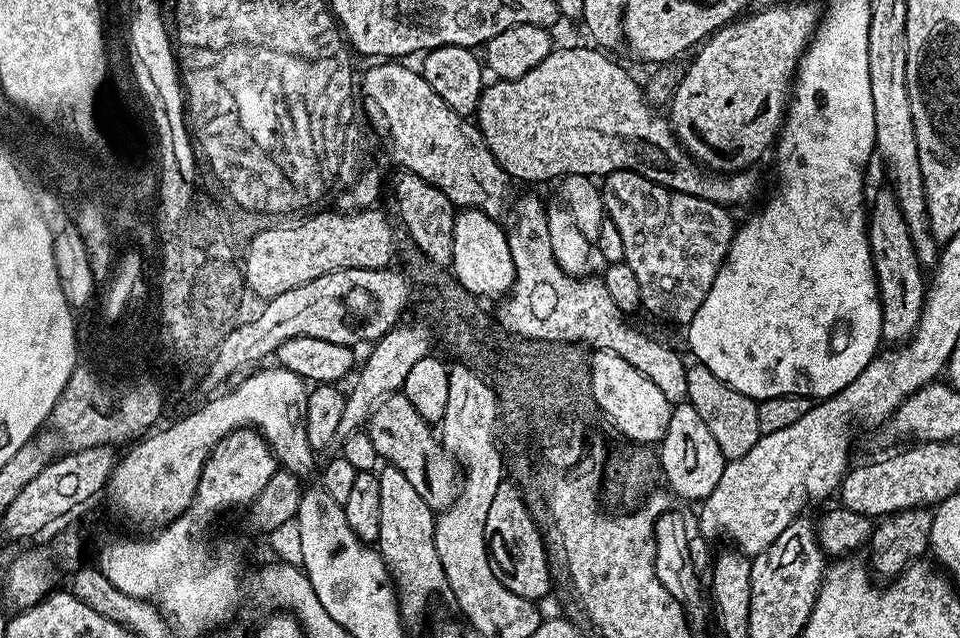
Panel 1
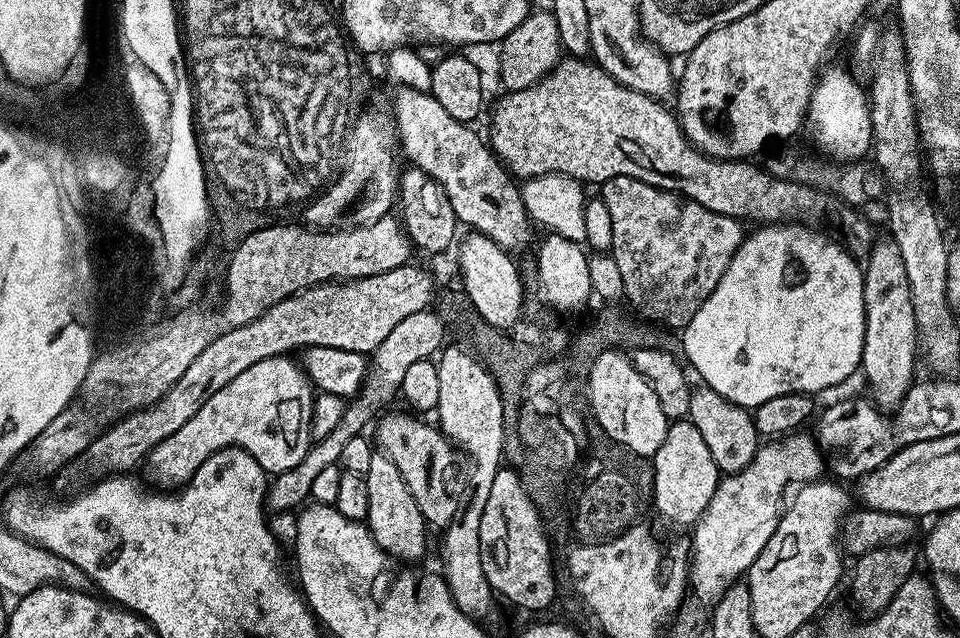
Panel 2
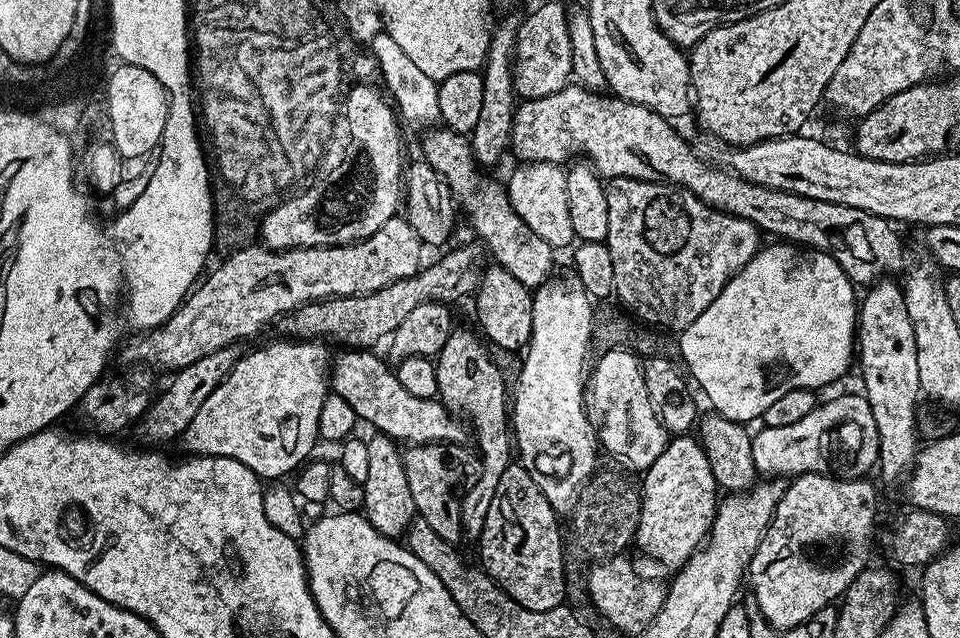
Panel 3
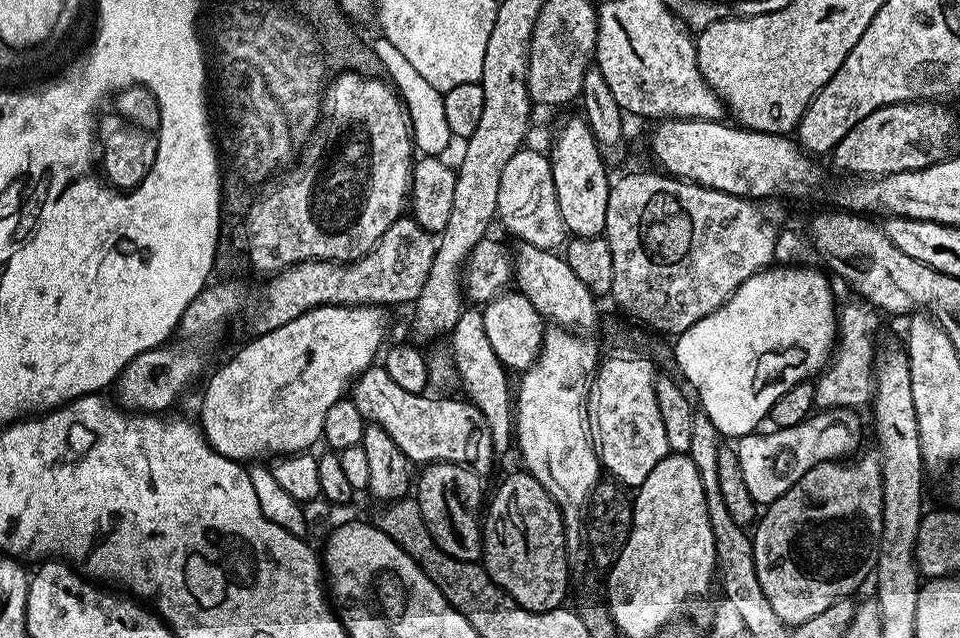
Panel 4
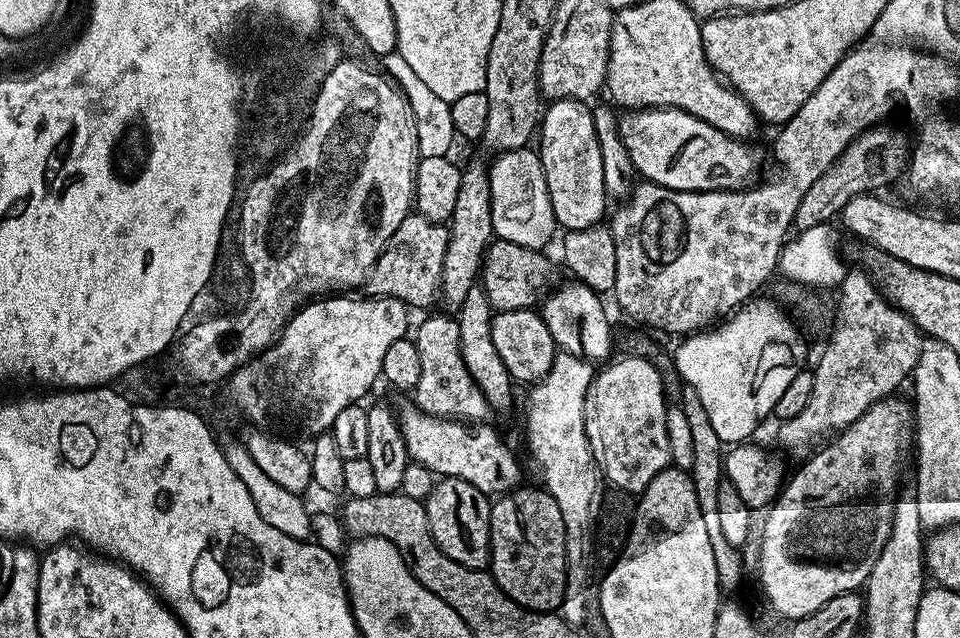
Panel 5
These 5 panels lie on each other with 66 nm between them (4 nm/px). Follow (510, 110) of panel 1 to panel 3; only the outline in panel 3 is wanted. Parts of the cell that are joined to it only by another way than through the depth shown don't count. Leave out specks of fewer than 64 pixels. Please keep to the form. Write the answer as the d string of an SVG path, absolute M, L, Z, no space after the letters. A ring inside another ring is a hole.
M569 82L569 84L565 88L563 88L562 90L558 90L558 94L546 94L546 98L534 98L533 100L525 100L525 101L523 101L523 103L521 103L519 105L519 107L517 107L515 109L515 112L513 114L512 138L511 138L510 148L513 153L516 151L516 156L518 158L517 161L520 161L520 162L550 162L551 164L563 165L565 163L564 160L569 159L568 161L571 161L573 158L576 158L576 157L571 158L571 156L576 156L579 154L579 152L581 152L581 154L584 155L581 157L587 158L590 161L592 167L595 168L596 171L600 173L601 177L604 177L604 178L634 178L635 180L645 180L646 182L654 182L655 184L677 185L681 188L686 189L687 192L694 193L695 196L697 196L699 200L701 200L702 202L706 202L708 205L711 206L711 208L717 208L719 210L719 212L729 212L731 214L731 216L737 216L738 218L746 218L752 224L755 224L756 227L760 229L761 233L768 235L768 232L769 232L769 234L772 235L769 237L779 238L781 241L784 241L784 242L795 242L797 245L800 245L800 246L807 246L810 248L814 248L814 249L816 249L817 252L826 252L826 253L830 254L834 258L834 262L838 262L838 266L842 266L842 270L846 270L846 274L848 275L848 277L850 277L852 279L852 283L857 286L871 286L871 285L875 284L877 280L887 277L889 275L888 268L902 267L901 269L903 269L905 267L904 248L901 245L902 242L901 242L897 232L893 229L895 227L893 226L893 223L891 221L883 219L882 217L880 217L878 215L870 214L868 211L858 210L857 207L844 206L842 203L823 202L822 199L806 198L802 194L794 194L793 192L783 192L782 190L774 190L773 188L767 188L766 186L758 186L754 182L750 182L749 180L744 180L740 176L737 176L735 172L729 170L727 167L719 166L720 168L715 168L715 166L712 164L704 164L703 158L700 157L699 154L696 153L695 150L692 149L691 146L688 145L687 142L684 141L683 138L680 137L679 134L676 133L674 129L672 129L672 124L673 124L673 121L671 119L669 119L669 117L660 116L654 110L650 110L646 106L642 106L641 104L635 104L634 102L630 102L629 100L622 100L622 99L620 99L619 96L614 96L611 94L604 95L599 92L591 92L591 90L589 90L589 88L581 87L580 84L578 84L576 82Z

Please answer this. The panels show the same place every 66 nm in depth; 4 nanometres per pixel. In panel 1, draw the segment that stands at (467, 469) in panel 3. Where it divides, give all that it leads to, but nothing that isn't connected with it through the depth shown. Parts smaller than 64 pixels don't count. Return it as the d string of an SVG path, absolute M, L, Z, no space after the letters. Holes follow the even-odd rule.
M403 391L394 392L376 405L368 417L366 431L374 442L374 450L378 450L380 457L391 467L406 474L410 486L414 486L414 490L422 494L422 502L426 502L433 513L439 514L455 502L458 465L444 449L433 425L424 420L422 414L414 410L414 406L410 406L410 398L406 398Z

